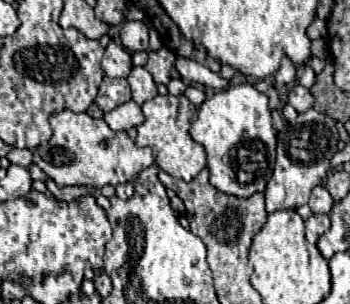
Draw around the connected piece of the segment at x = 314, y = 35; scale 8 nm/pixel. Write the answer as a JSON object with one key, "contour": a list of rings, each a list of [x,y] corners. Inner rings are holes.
{"contour":[[[315,19],[315,21],[309,25],[307,33],[309,33],[309,39],[311,39],[311,41],[321,39],[321,37],[325,37],[325,35],[327,35],[327,23],[325,23],[325,21]]]}

